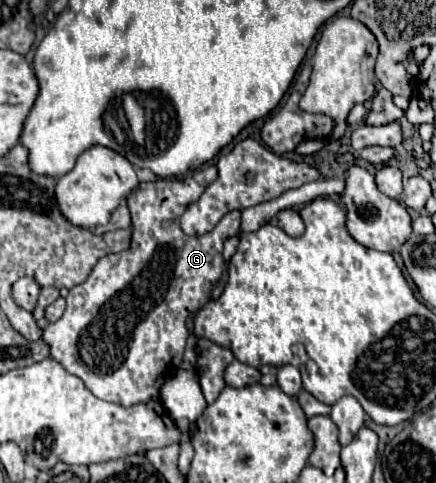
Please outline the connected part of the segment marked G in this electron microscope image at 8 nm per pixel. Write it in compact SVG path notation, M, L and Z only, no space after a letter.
M210 164L204 170L196 170L184 178L158 178L156 182L144 182L128 196L128 208L132 212L132 244L126 252L100 258L92 274L84 284L70 290L66 298L64 314L44 330L44 340L50 346L52 358L60 362L70 374L82 378L86 388L108 402L122 406L146 404L158 396L160 386L166 382L166 372L176 372L182 362L186 346L186 318L200 310L210 300L210 290L224 276L226 264L222 258L222 244L228 236L240 232L240 220L232 220L232 226L218 228L210 236L188 236L180 230L178 218L184 208L194 202L216 178L216 166Z

